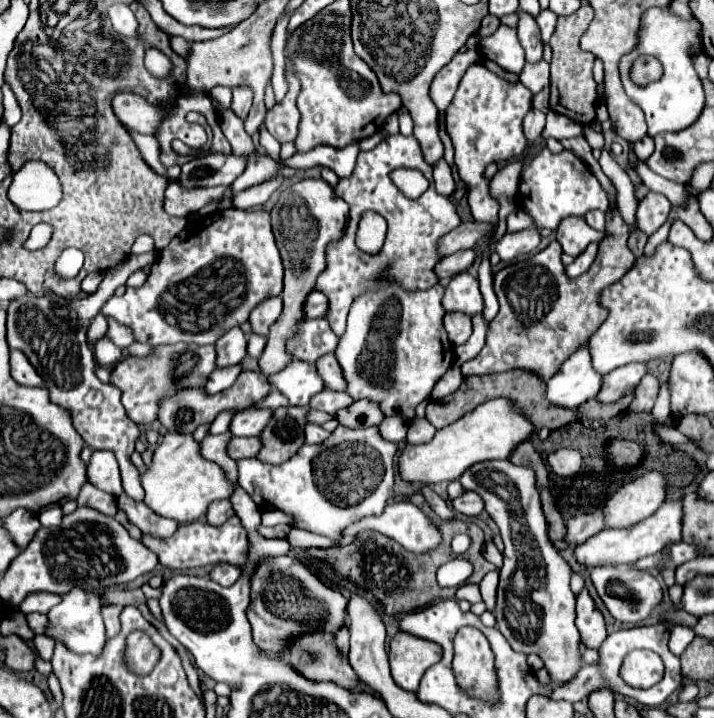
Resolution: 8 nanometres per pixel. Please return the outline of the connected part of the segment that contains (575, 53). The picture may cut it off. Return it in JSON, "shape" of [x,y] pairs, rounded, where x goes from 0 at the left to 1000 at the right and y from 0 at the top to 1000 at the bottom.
{"shape":[[[817,1],[814,10],[797,21],[797,24],[783,24],[777,46],[769,57],[775,68],[775,85],[772,85],[772,152],[780,155],[780,146],[791,155],[780,155],[814,174],[828,174],[833,169],[833,146],[836,146],[836,116],[831,110],[828,93],[831,93],[831,74],[822,74],[811,65],[814,49],[822,43],[825,32],[831,26],[831,10]]]}

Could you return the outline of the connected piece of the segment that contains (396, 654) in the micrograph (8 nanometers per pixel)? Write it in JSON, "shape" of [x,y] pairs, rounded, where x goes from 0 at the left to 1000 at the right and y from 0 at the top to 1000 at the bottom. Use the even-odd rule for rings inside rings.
{"shape":[[[556,879],[545,896],[545,923],[550,948],[567,962],[584,962],[592,937],[618,921],[618,901],[606,893]]]}

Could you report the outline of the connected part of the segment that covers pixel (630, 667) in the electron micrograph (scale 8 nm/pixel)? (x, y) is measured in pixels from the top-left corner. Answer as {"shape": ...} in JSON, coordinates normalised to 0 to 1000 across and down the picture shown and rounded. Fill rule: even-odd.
{"shape":[[[887,907],[875,915],[870,929],[870,943],[887,957],[915,957],[929,946],[931,929],[926,915],[915,907]]]}

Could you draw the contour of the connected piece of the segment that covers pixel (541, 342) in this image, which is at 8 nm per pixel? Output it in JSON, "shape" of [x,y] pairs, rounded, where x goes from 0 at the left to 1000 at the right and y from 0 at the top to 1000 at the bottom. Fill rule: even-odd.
{"shape":[[[864,288],[847,297],[850,327],[839,336],[839,352],[825,377],[808,389],[791,383],[786,366],[786,341],[775,333],[766,347],[741,361],[704,372],[690,383],[690,403],[699,416],[699,436],[685,450],[679,483],[668,497],[646,508],[648,522],[682,522],[713,514],[738,514],[769,531],[797,500],[797,494],[825,472],[828,464],[850,442],[839,428],[836,411],[845,400],[867,391],[887,369],[887,352],[878,344],[881,313],[873,308]]]}

